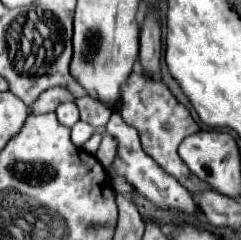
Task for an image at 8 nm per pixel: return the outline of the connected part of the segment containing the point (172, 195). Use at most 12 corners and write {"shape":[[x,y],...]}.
{"shape":[[113,112],[111,174],[123,176],[159,208],[197,214],[197,204]]}

